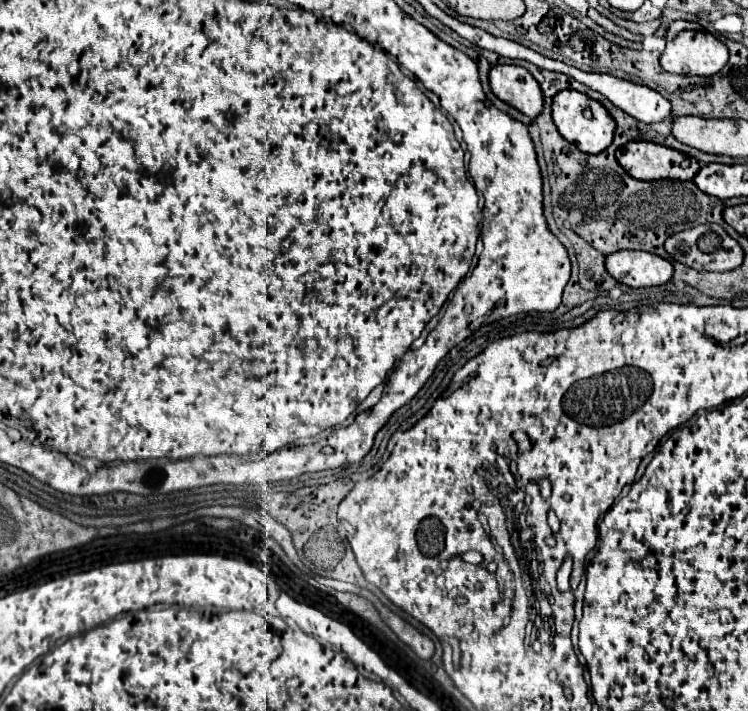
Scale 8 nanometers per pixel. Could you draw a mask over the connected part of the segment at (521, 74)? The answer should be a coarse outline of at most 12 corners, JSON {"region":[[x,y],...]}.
{"region":[[493,65],[493,93],[535,119],[543,91],[515,65]]}

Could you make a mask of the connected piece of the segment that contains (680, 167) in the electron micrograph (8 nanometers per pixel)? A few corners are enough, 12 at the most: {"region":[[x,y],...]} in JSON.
{"region":[[651,141],[617,149],[617,161],[639,181],[693,179],[695,157]]}

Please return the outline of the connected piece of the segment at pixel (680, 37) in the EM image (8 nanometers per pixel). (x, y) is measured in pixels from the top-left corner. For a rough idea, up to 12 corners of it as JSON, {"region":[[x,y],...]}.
{"region":[[673,21],[661,67],[715,75],[727,47],[699,23]]}

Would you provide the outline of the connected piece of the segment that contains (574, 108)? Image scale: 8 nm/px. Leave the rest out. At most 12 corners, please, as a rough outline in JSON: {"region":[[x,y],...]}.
{"region":[[579,91],[553,97],[559,133],[583,153],[605,151],[615,119]]}

